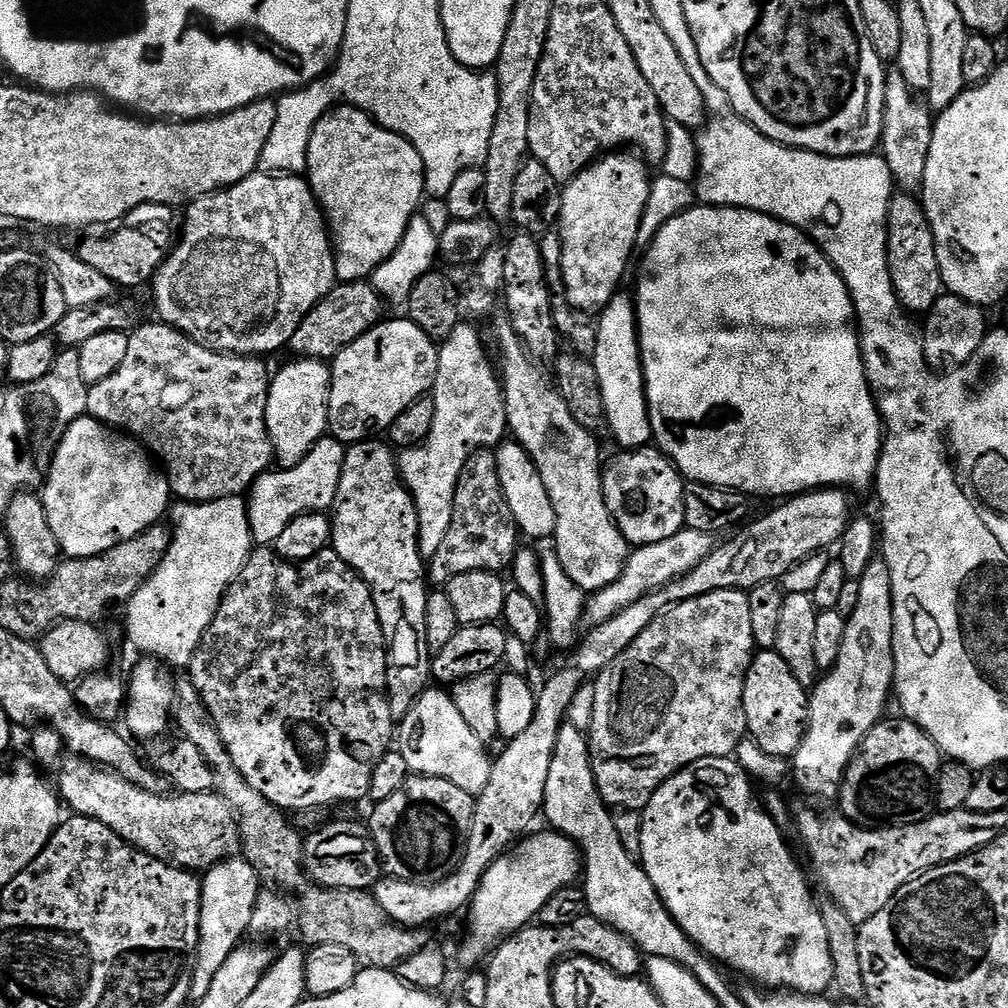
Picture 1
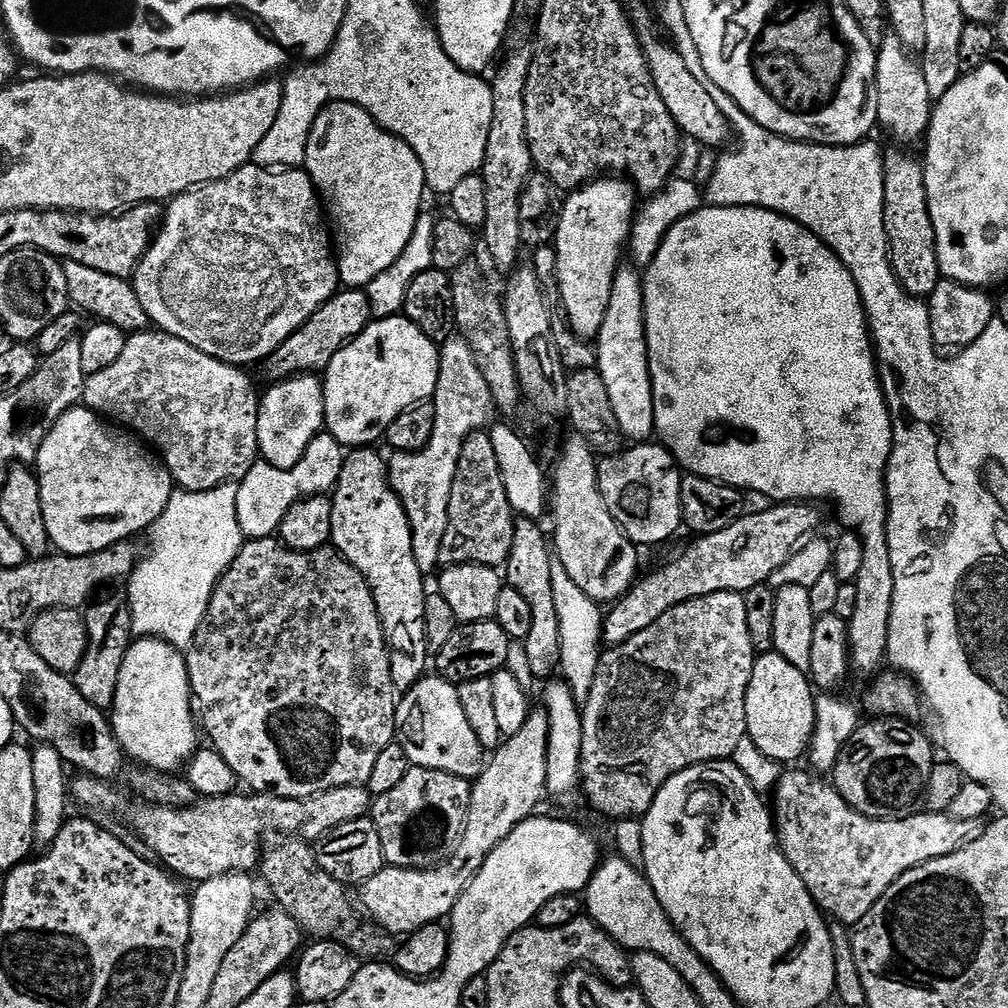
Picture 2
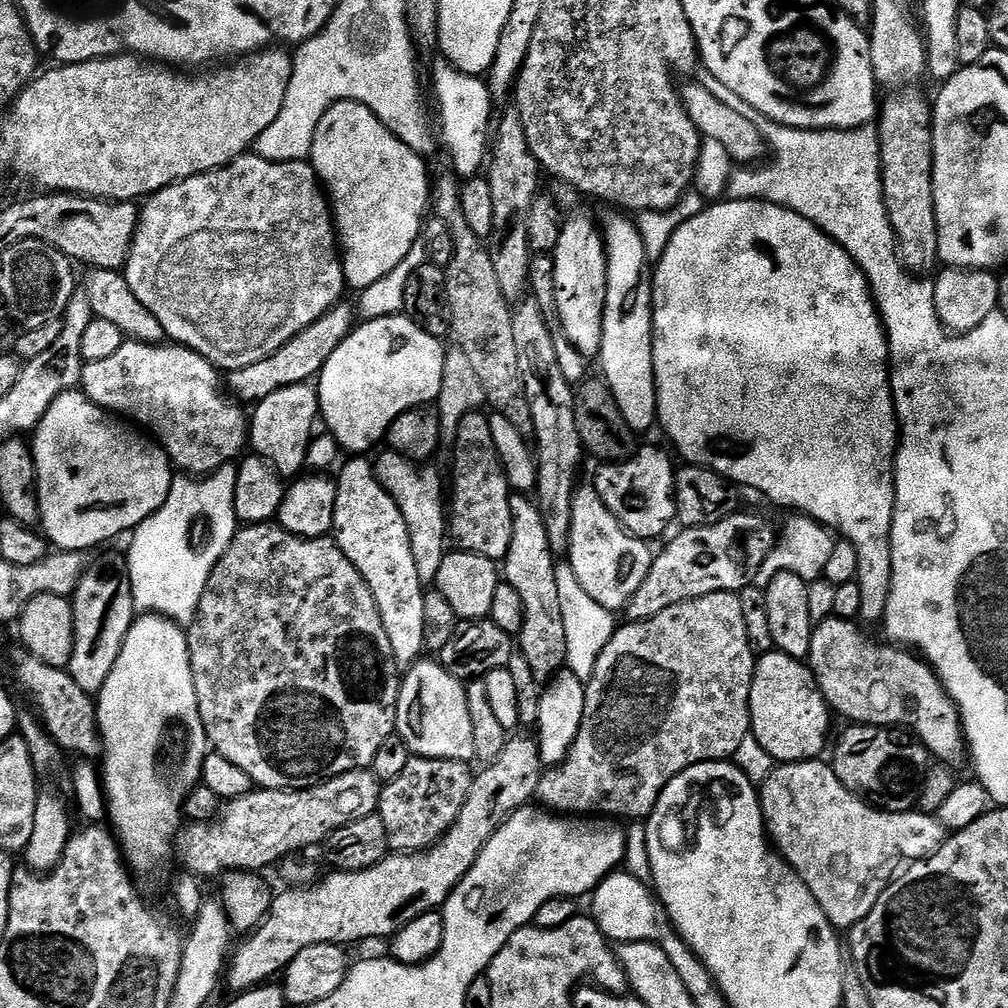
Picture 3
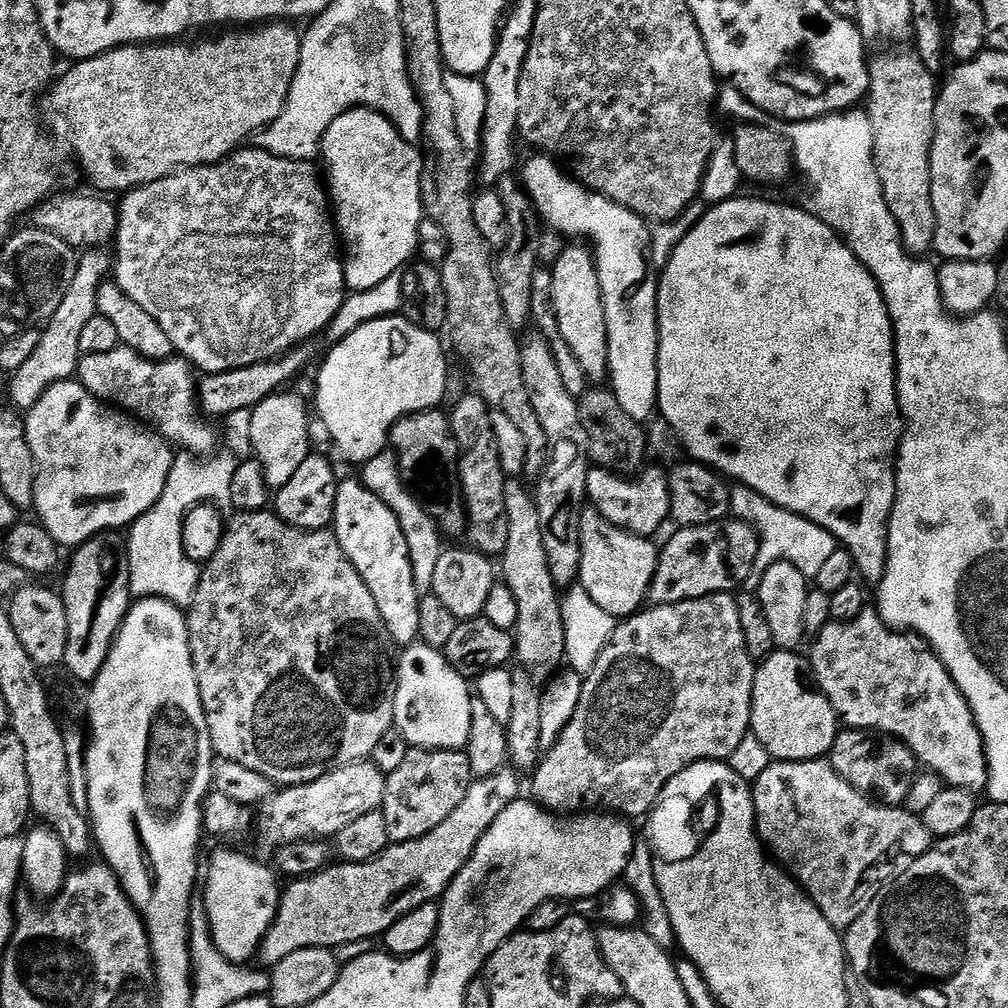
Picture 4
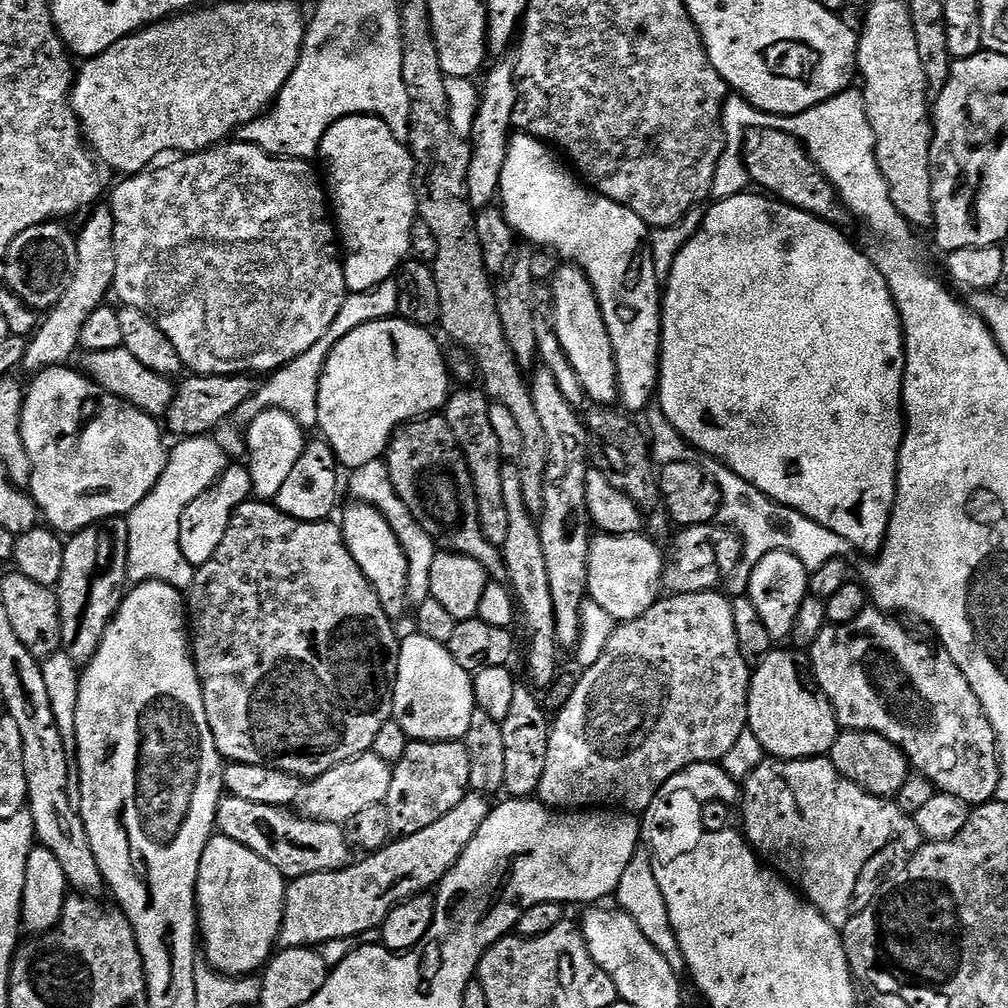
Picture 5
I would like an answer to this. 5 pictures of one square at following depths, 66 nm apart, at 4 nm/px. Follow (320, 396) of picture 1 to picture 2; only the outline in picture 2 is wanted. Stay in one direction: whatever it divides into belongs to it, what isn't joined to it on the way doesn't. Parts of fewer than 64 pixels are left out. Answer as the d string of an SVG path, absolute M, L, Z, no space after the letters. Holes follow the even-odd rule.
M301 374L292 376L289 380L273 383L271 387L268 393L260 396L260 413L258 414L260 456L266 463L278 466L278 470L290 470L298 466L298 462L304 457L310 442L314 442L316 435L325 431L324 386L319 375Z

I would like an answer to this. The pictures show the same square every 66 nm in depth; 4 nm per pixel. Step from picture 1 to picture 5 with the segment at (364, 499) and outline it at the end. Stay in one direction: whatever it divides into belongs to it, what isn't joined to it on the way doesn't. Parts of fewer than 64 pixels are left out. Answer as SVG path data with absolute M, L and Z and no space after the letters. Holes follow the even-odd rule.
M352 502L349 505L344 512L344 520L339 521L346 546L354 562L358 562L362 574L366 574L370 586L378 594L378 602L382 602L382 610L386 610L388 619L399 622L404 616L404 611L409 611L410 608L406 594L408 585L406 554L394 530L390 530L390 524L386 522L386 518L382 518L377 508L359 502Z

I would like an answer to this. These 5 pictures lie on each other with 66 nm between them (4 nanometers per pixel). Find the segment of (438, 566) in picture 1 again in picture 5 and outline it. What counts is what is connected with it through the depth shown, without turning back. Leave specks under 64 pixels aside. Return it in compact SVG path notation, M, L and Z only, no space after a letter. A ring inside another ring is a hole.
M460 388L457 392L455 389L445 402L442 415L446 422L450 422L450 430L454 430L454 438L458 438L458 446L466 458L466 466L474 482L474 494L478 498L478 522L482 526L482 534L486 534L492 544L501 546L509 534L509 513L502 495L502 470L506 461L502 446L498 446L498 434L494 434L494 425L490 422L492 404L488 394L476 388Z

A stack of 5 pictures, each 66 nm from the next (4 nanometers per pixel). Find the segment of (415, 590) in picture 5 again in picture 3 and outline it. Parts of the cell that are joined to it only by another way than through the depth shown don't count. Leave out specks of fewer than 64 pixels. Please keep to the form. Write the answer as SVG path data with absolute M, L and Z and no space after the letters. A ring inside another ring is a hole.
M384 450L384 453L380 457L375 457L374 467L376 469L376 476L382 482L382 486L390 494L390 498L394 498L394 502L398 506L398 510L402 510L402 518L406 518L406 530L410 530L410 546L414 550L414 566L418 566L418 578L422 581L425 586L435 585L436 579L438 578L438 566L442 566L444 557L446 555L446 547L444 548L444 540L446 544L446 537L449 535L448 526L446 523L446 480L439 476L434 469L428 468L432 466L421 466L419 463L407 460L402 454L391 450Z

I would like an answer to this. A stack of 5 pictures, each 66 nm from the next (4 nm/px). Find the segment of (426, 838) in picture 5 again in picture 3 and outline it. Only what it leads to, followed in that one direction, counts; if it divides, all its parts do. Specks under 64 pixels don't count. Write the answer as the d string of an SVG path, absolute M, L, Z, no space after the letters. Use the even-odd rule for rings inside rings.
M513 735L507 746L498 754L493 764L481 767L478 775L473 779L470 786L470 794L450 830L437 844L425 848L422 852L410 852L407 854L389 854L382 862L370 866L366 870L357 872L329 871L329 876L317 879L311 886L298 886L293 890L284 892L275 897L264 920L247 937L248 940L240 949L233 951L230 956L230 963L226 968L226 982L233 989L233 993L247 992L249 988L259 988L260 985L269 983L273 978L279 977L298 954L306 946L318 946L319 944L339 944L349 946L356 944L359 940L380 940L395 936L397 930L414 922L427 912L435 912L443 909L448 896L466 878L466 874L474 866L478 854L490 842L490 838L498 829L505 824L510 817L520 808L533 803L538 782L542 775L540 763L540 747L536 745L531 735Z

